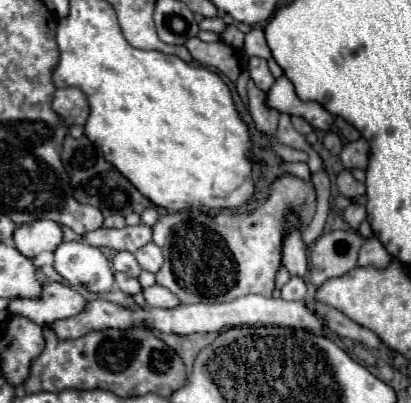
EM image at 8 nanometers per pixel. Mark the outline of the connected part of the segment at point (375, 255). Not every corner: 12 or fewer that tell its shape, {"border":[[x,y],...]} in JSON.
{"border":[[376,237],[364,241],[360,267],[386,269],[390,253]]}

